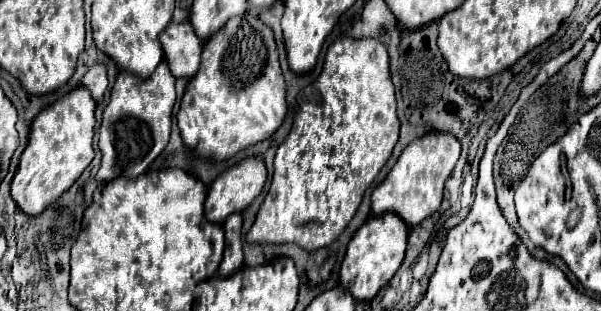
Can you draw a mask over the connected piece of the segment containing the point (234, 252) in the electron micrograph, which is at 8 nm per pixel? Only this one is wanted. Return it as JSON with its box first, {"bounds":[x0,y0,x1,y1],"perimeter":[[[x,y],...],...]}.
{"bounds":[219,213,243,277],"perimeter":[[[233,213],[225,225],[225,253],[219,265],[219,275],[229,277],[237,269],[243,267],[243,251],[241,251],[241,215]]]}

